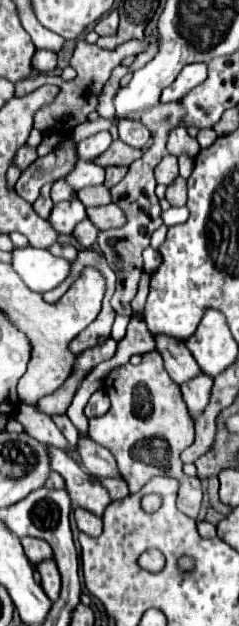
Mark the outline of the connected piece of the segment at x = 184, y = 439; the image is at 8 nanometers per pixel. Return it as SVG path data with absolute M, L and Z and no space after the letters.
M152 350L142 354L142 362L136 366L128 362L114 368L106 376L104 388L112 406L104 416L90 420L90 438L114 454L130 492L140 490L152 476L174 476L180 484L178 510L196 518L204 496L202 484L198 478L190 478L182 472L180 460L180 452L194 442L194 420L188 414L188 406L184 406L180 386L176 386L164 370L160 354Z

